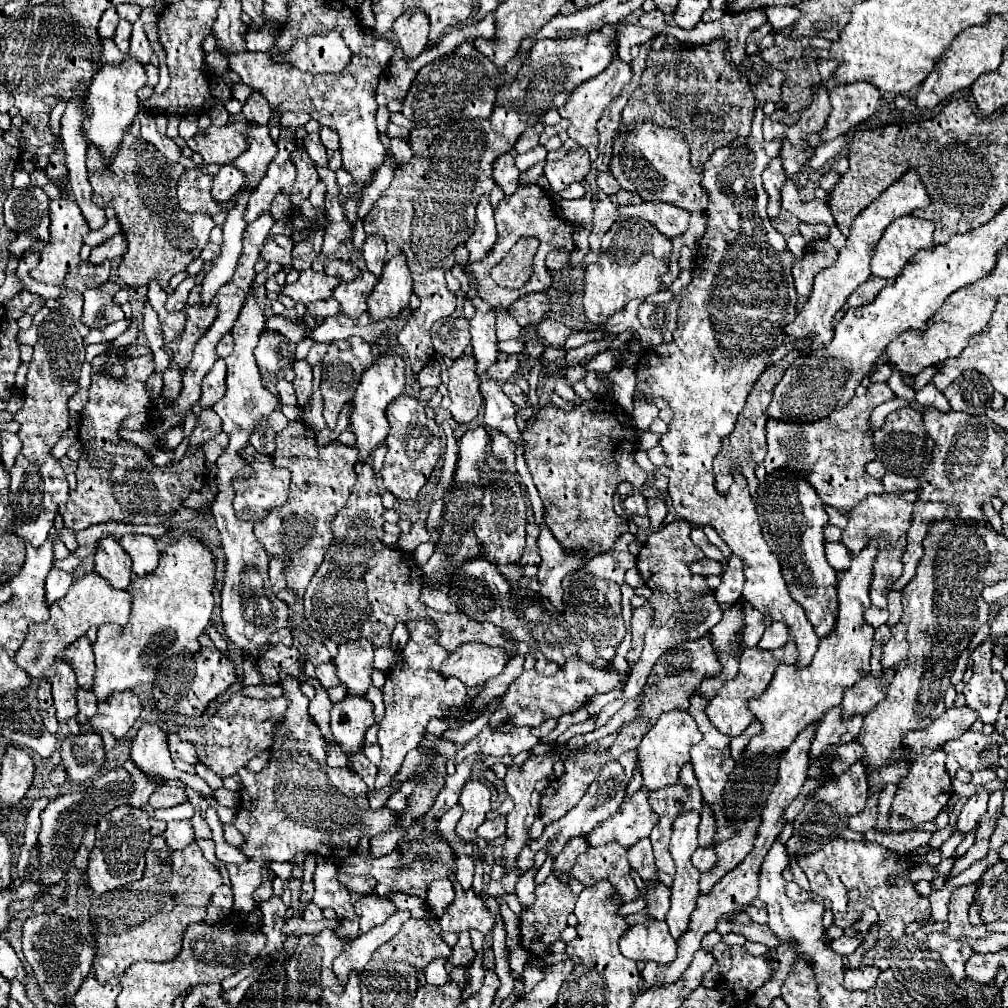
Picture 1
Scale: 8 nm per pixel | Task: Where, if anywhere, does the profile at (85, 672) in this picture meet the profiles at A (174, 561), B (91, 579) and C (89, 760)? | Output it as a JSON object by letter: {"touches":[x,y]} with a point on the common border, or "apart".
{"A":{"touches":[94,665]},"B":{"touches":[70,643]},"C":"apart"}

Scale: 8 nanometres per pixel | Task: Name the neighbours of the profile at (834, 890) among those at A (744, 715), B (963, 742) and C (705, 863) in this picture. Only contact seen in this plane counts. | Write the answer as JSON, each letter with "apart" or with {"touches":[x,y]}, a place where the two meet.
{"A":"apart","B":"apart","C":"apart"}

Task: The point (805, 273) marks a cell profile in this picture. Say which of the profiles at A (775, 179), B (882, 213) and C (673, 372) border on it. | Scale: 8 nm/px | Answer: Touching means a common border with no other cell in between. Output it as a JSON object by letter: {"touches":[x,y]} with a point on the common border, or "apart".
{"A":"apart","B":{"touches":[818,273]},"C":{"touches":[793,280]}}

